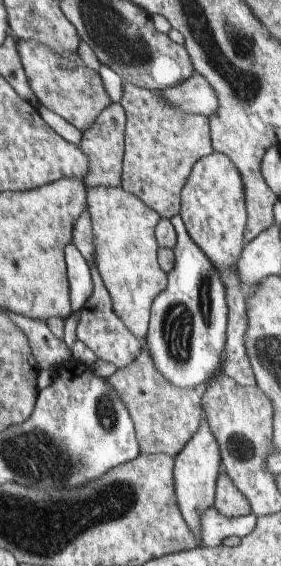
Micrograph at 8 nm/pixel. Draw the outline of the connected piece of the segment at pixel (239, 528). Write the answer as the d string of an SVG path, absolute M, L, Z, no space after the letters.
M213 506L200 516L200 538L205 547L215 547L229 536L242 538L254 530L256 517L250 513L234 518L222 516Z

